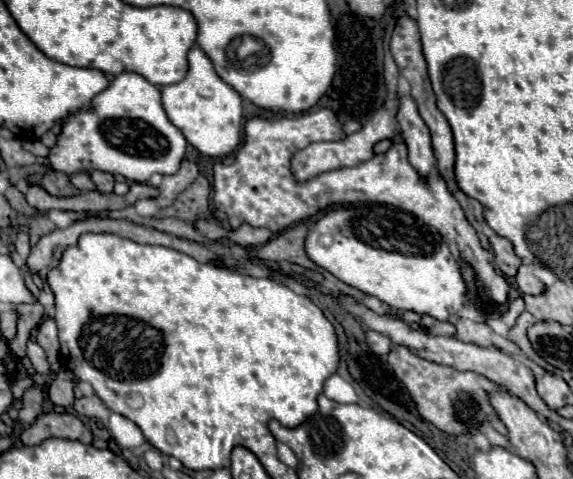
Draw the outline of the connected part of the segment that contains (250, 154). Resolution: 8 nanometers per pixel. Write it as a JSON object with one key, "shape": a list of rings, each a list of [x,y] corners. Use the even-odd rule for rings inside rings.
{"shape":[[[330,109],[282,117],[278,121],[252,117],[244,125],[244,145],[236,151],[236,161],[232,165],[218,163],[214,167],[216,209],[222,209],[228,215],[228,221],[234,229],[246,221],[252,227],[268,227],[272,233],[280,233],[286,227],[310,219],[332,205],[348,205],[360,201],[394,205],[398,209],[412,213],[420,224],[440,231],[448,245],[458,251],[460,261],[474,269],[476,283],[480,285],[480,291],[486,297],[486,301],[496,303],[500,307],[508,301],[510,285],[494,267],[492,251],[480,245],[474,227],[468,223],[456,199],[452,199],[438,171],[432,171],[426,177],[420,177],[416,173],[416,169],[406,159],[406,145],[402,141],[394,141],[386,153],[374,155],[370,161],[360,163],[356,167],[328,171],[306,183],[294,181],[290,173],[292,153],[304,149],[314,141],[336,139],[342,139],[342,125]]]}

